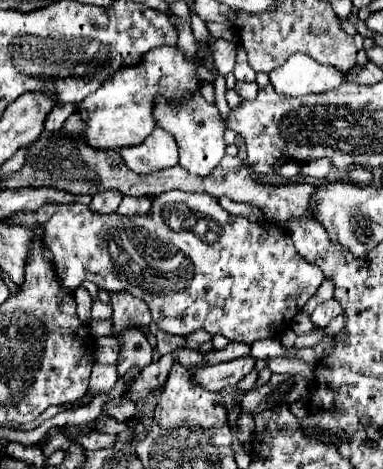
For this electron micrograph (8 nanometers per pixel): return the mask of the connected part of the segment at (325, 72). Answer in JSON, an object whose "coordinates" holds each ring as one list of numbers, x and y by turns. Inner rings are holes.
{"coordinates":[[305,54,291,56,285,64,275,68,271,74,271,86,283,96,305,96,319,94,339,88,345,82,343,70,327,64,319,64]]}

